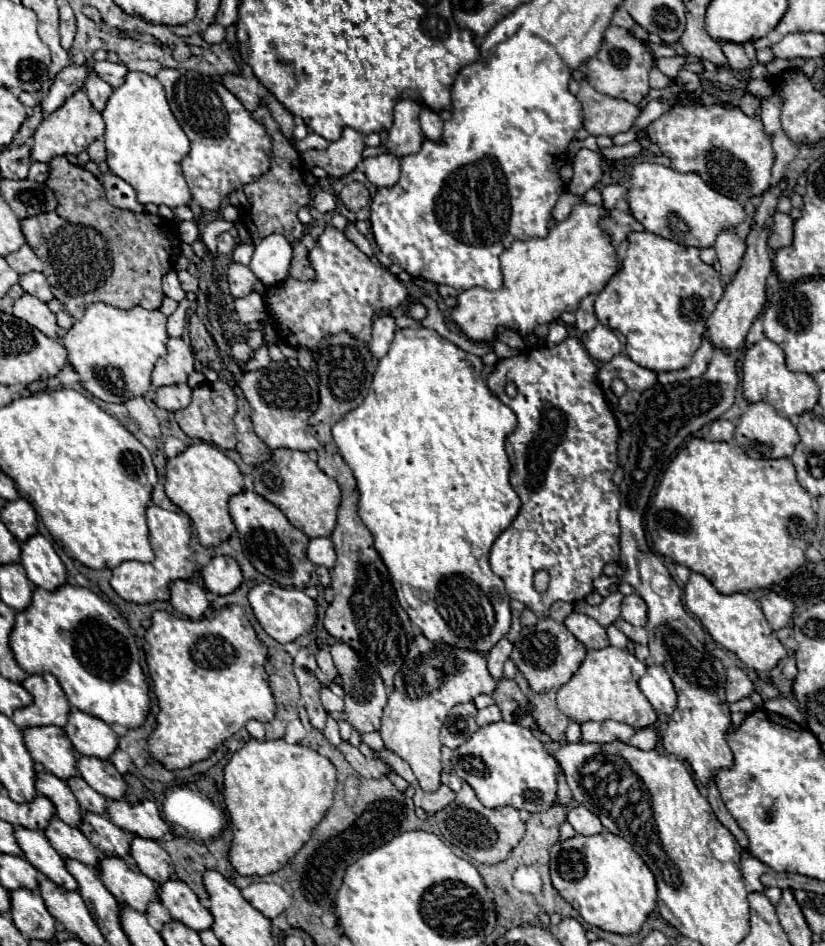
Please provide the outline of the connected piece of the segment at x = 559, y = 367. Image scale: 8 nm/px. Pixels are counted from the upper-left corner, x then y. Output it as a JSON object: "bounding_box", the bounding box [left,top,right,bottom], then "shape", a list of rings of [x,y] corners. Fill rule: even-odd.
{"bounding_box":[485,338,621,618],"shape":[[[565,338],[553,348],[541,346],[513,358],[499,360],[495,370],[485,378],[491,394],[509,406],[517,416],[517,426],[507,436],[507,444],[511,446],[513,464],[509,480],[521,498],[519,514],[493,542],[489,564],[491,570],[505,582],[509,598],[523,602],[537,614],[537,618],[545,618],[549,606],[557,600],[583,600],[593,590],[593,580],[603,572],[603,566],[619,560],[621,528],[617,524],[617,512],[621,508],[621,498],[619,488],[613,484],[619,428],[613,420],[613,412],[605,408],[605,396],[597,384],[597,368],[597,360],[589,356],[577,338]],[[509,382],[517,386],[517,398],[509,398],[505,394],[505,386]],[[537,570],[545,570],[551,576],[549,588],[543,594],[533,588],[533,576]]]}

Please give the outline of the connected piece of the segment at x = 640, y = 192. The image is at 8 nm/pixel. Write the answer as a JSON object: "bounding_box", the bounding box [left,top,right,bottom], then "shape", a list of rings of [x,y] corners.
{"bounding_box":[627,162,745,246],"shape":[[[653,162],[633,166],[627,202],[633,218],[641,222],[645,230],[683,246],[713,246],[721,228],[733,228],[745,220],[741,204],[711,190],[697,174],[681,174]]]}

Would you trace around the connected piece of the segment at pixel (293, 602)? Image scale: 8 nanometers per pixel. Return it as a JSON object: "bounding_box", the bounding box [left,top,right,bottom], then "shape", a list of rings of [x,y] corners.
{"bounding_box":[249,584,317,644],"shape":[[[257,584],[251,592],[249,592],[249,604],[259,620],[259,624],[263,626],[263,630],[275,638],[281,644],[293,642],[295,638],[299,638],[301,634],[309,632],[317,620],[317,604],[315,600],[311,600],[305,592],[297,590],[297,588],[283,588],[277,584]]]}

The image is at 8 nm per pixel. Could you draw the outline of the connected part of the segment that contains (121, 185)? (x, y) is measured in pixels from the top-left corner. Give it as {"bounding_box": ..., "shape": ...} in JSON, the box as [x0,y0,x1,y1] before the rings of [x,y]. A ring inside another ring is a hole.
{"bounding_box":[99,172,145,214],"shape":[[[107,172],[107,174],[103,174],[99,180],[101,180],[101,184],[103,184],[105,192],[107,192],[107,200],[109,200],[113,206],[131,210],[131,212],[135,212],[135,214],[139,214],[139,212],[145,210],[145,206],[137,202],[137,192],[135,192],[135,188],[129,186],[129,184],[127,184],[125,180],[121,180],[119,176]]]}

